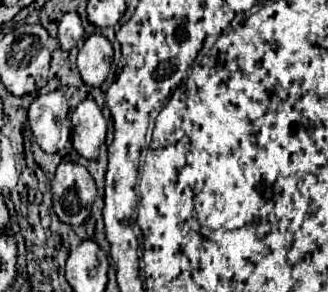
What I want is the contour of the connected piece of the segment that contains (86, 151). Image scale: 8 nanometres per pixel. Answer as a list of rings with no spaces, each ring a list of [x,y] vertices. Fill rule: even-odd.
[[[85,98],[71,116],[73,148],[87,160],[99,156],[99,146],[105,142],[105,118],[93,98]]]

